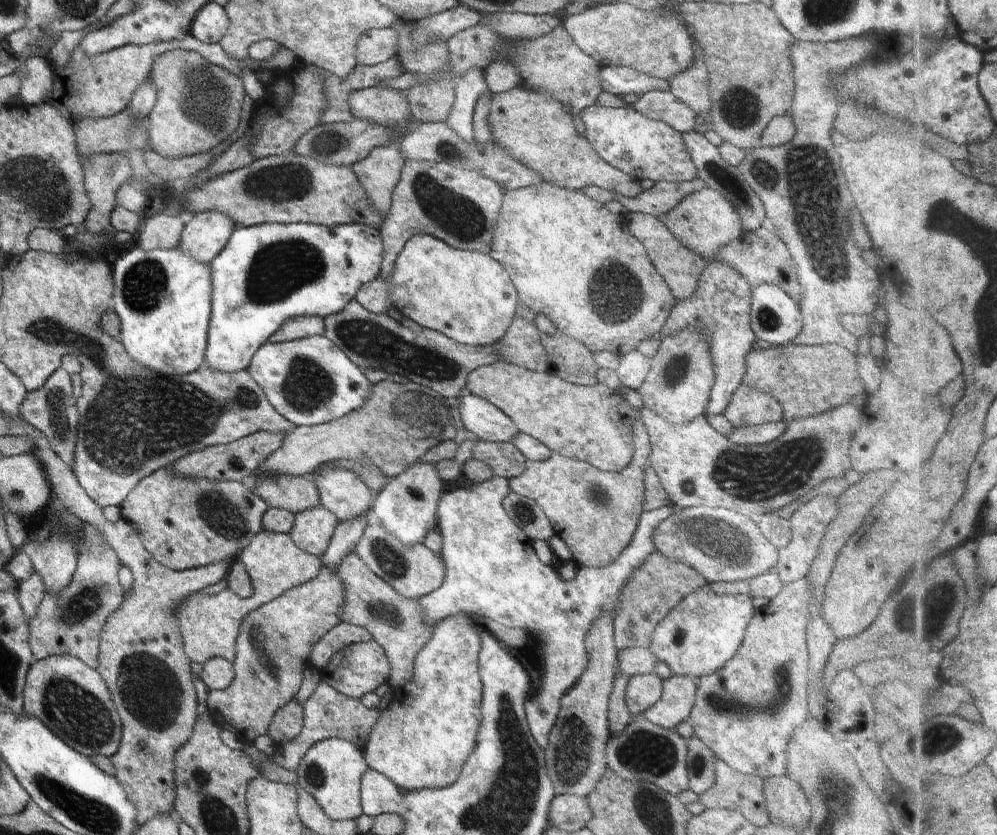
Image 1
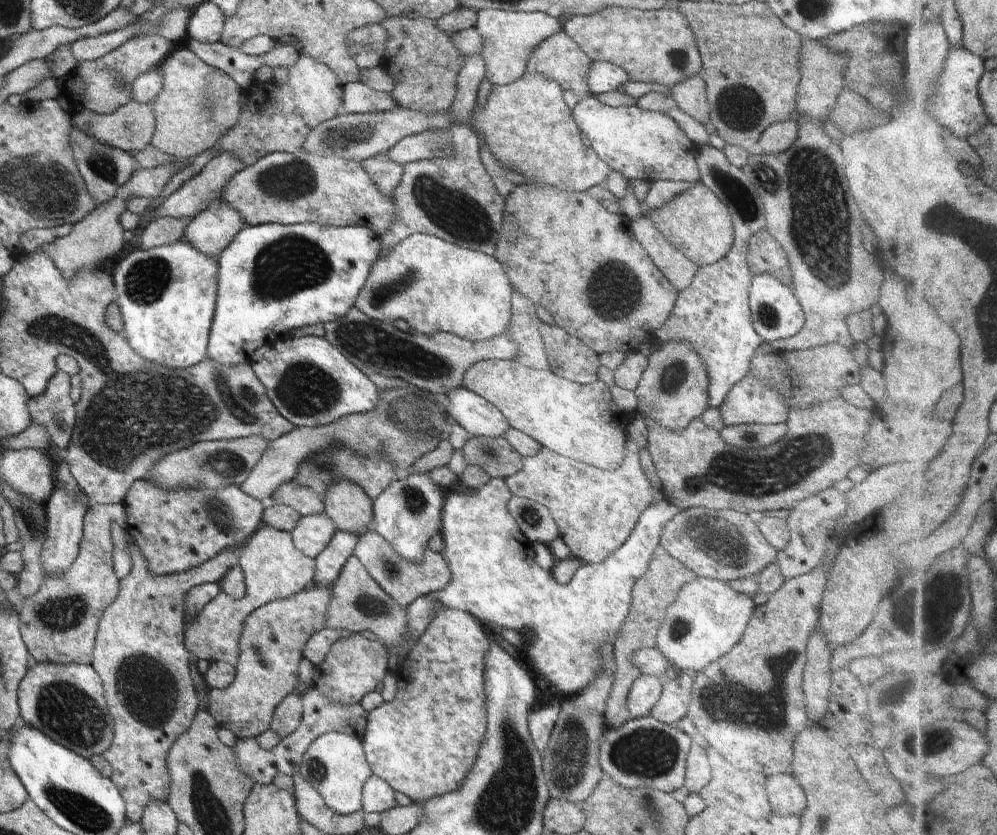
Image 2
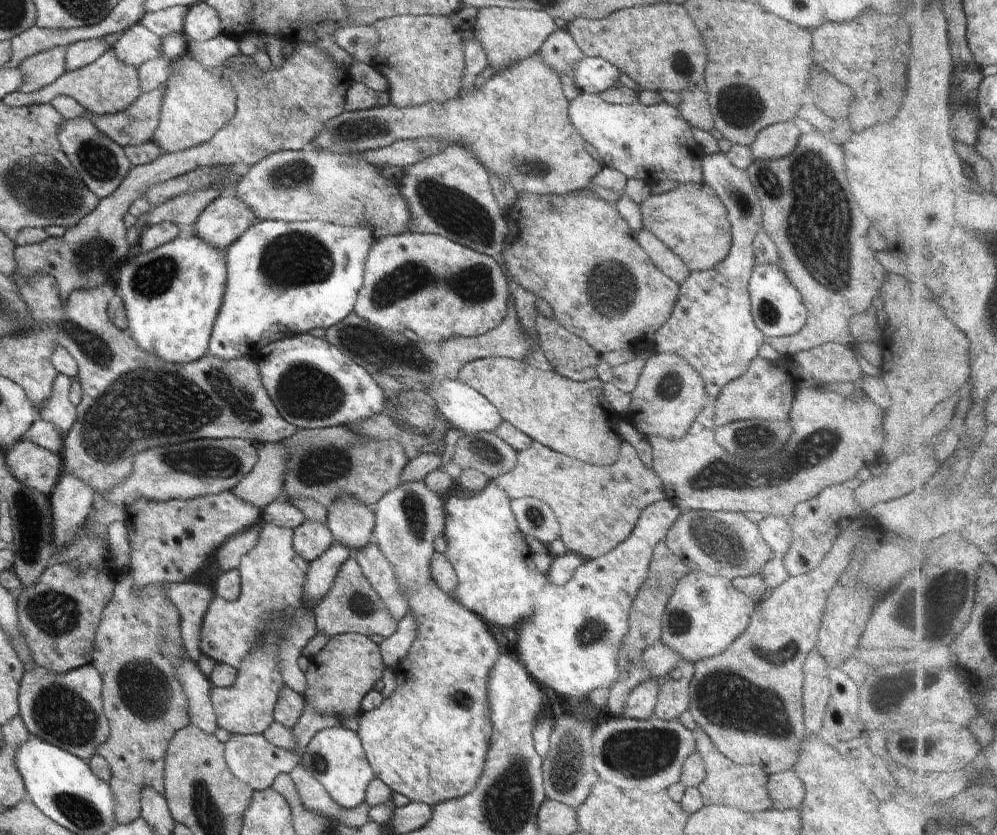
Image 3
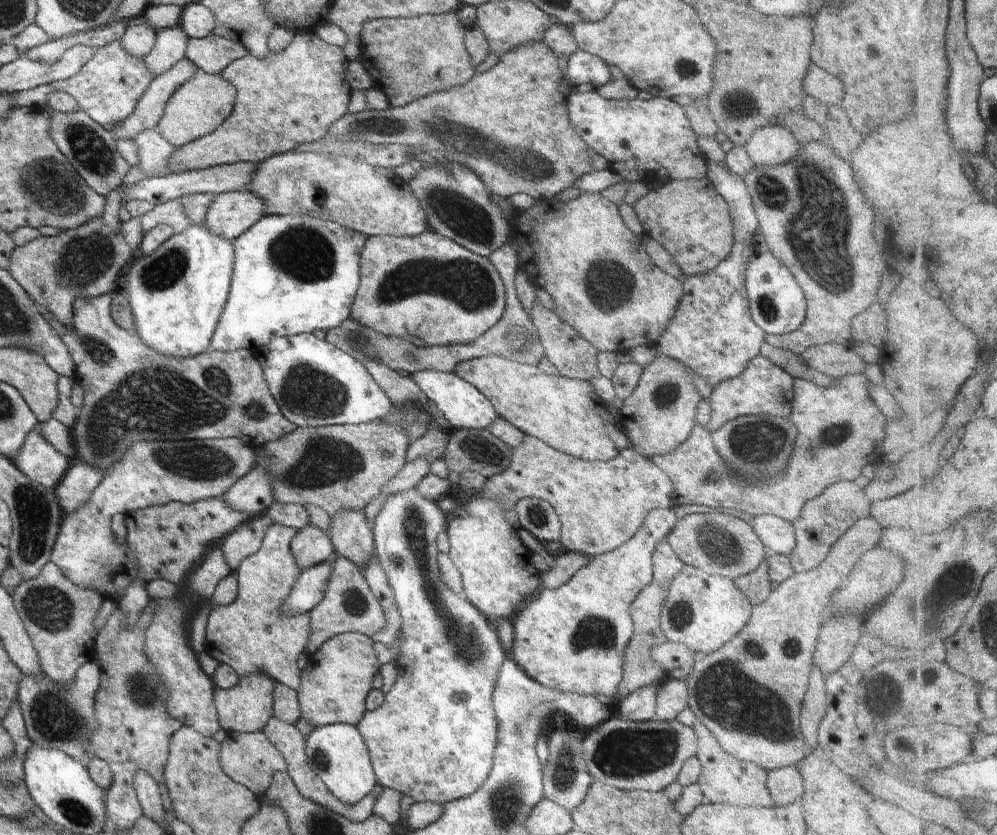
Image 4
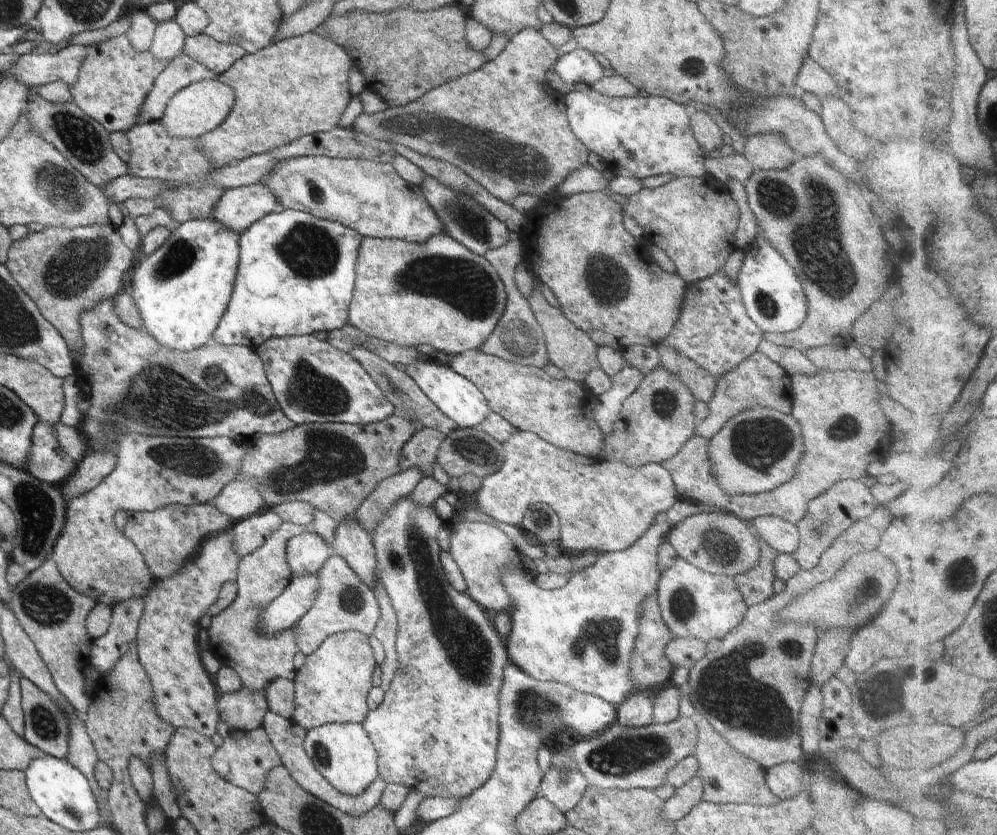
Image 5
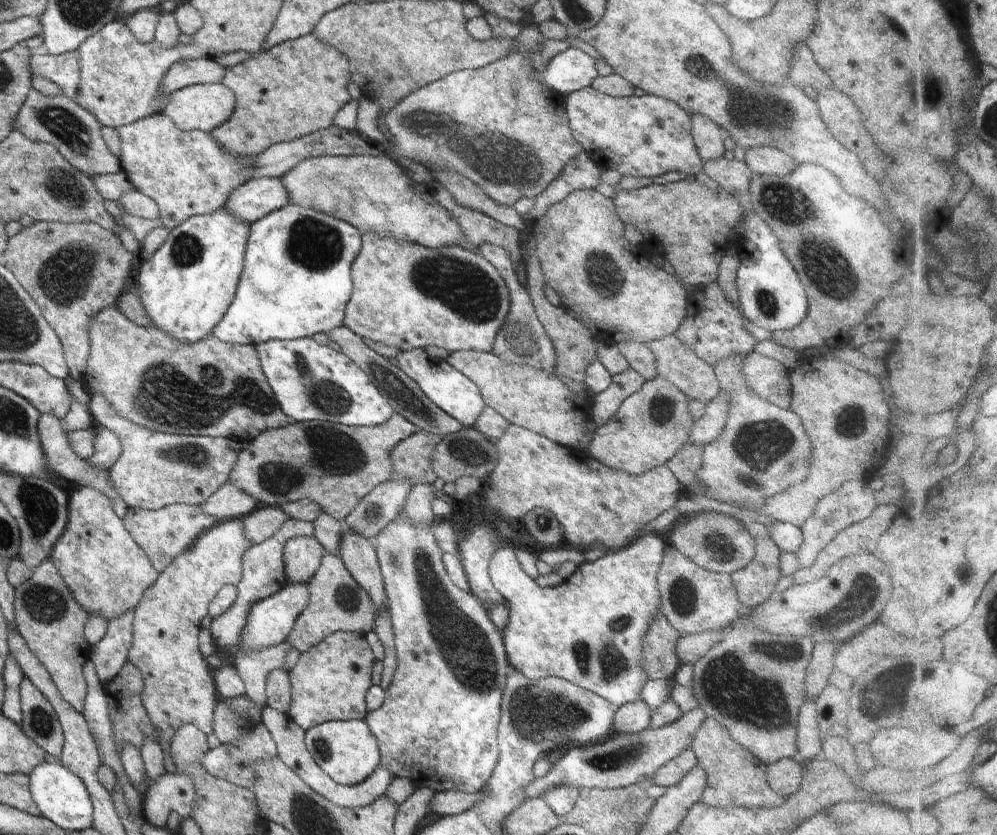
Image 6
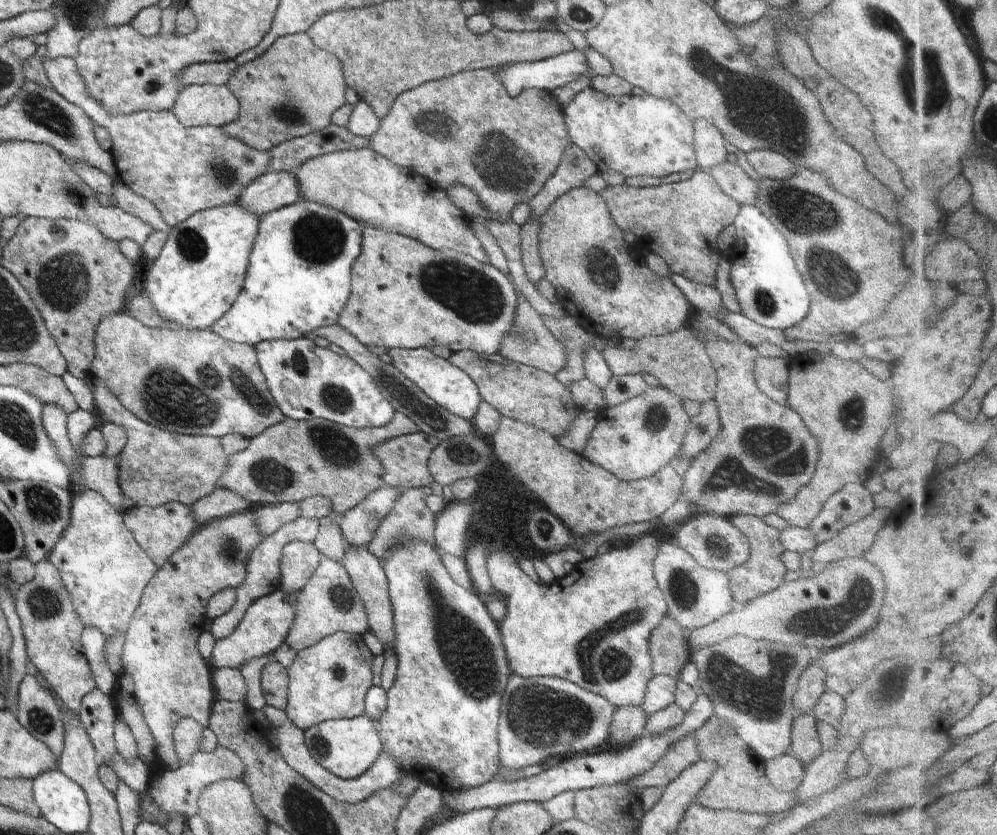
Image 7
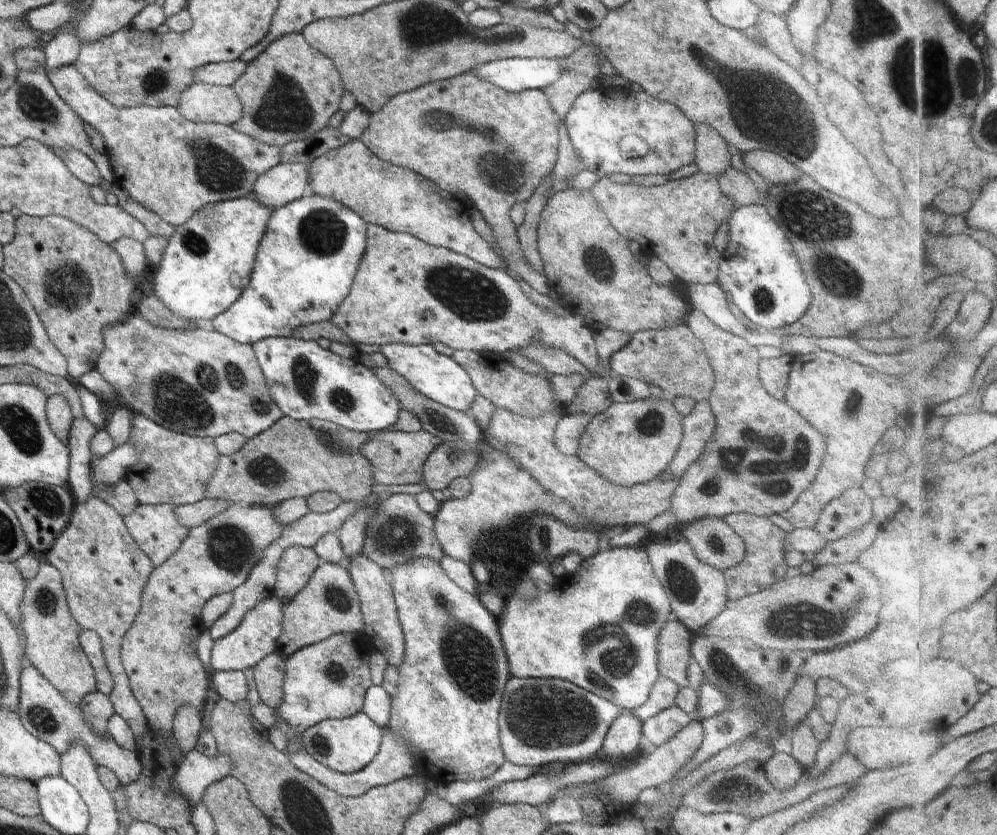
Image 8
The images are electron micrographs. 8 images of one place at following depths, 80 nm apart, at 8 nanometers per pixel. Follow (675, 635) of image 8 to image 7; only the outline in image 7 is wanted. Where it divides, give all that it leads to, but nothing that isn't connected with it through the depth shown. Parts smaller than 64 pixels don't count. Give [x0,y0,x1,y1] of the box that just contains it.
[648,616,691,680]

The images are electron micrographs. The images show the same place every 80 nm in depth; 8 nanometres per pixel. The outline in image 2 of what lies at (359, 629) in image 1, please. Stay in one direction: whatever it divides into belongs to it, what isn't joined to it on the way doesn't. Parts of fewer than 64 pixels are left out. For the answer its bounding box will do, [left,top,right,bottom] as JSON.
[302,628,378,665]

